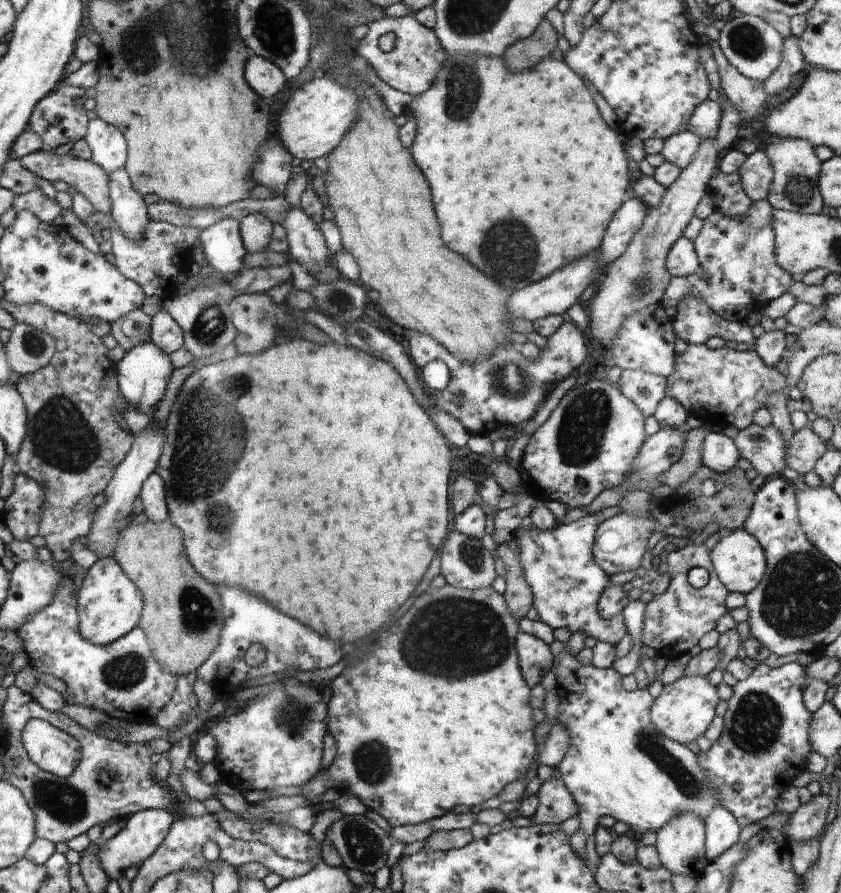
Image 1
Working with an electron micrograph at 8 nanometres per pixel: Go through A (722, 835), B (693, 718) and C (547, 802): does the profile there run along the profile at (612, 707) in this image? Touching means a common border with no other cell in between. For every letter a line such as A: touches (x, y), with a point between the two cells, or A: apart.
A: touches (712, 810)
B: touches (659, 731)
C: touches (565, 786)

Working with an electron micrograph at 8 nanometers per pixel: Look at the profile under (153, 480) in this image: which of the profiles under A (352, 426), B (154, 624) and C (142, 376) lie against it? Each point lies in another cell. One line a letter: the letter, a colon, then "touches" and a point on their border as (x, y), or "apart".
A: touches (164, 493)
B: touches (154, 521)
C: apart

